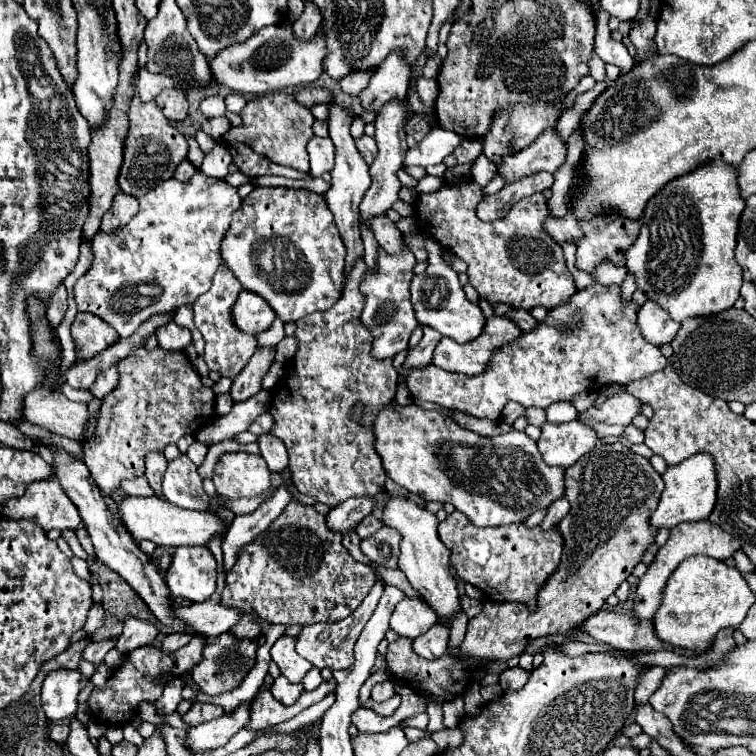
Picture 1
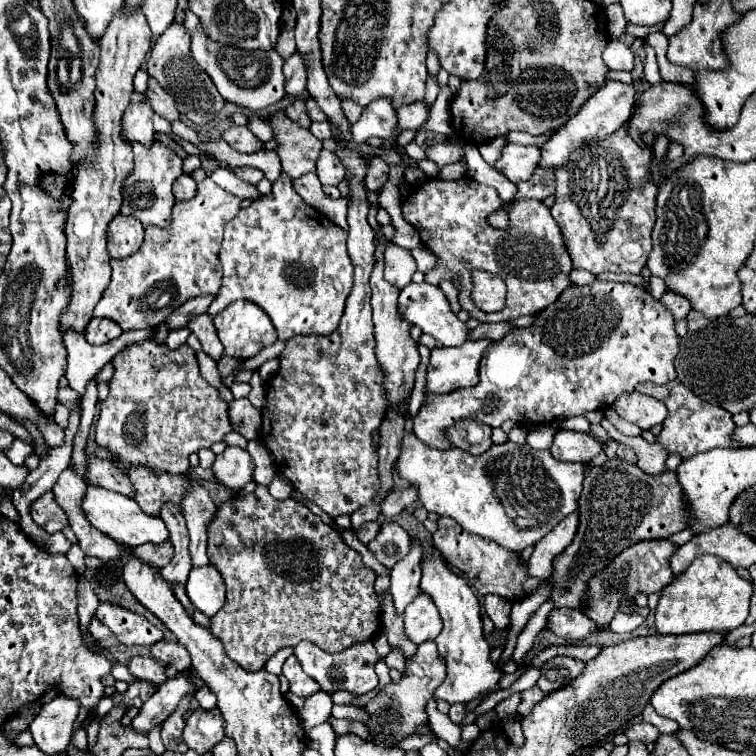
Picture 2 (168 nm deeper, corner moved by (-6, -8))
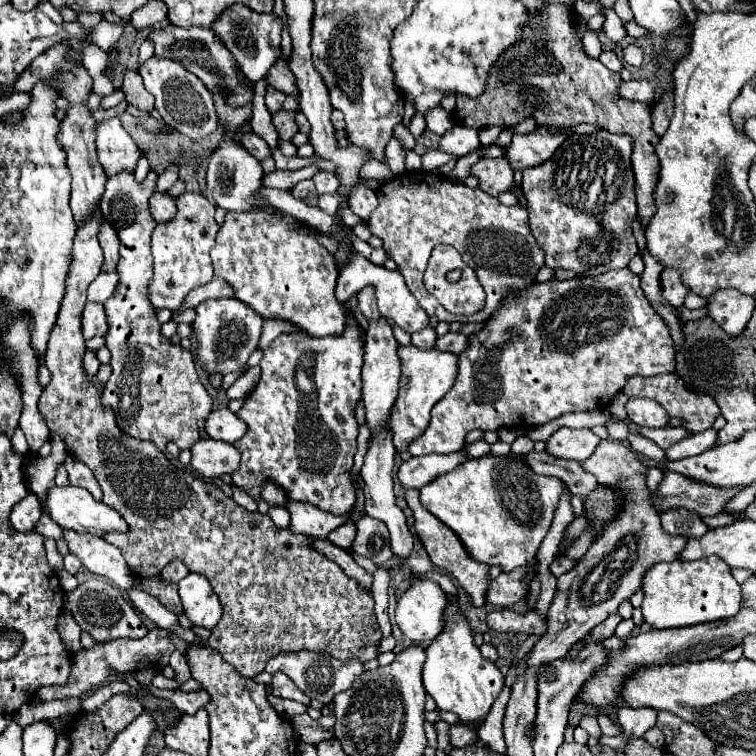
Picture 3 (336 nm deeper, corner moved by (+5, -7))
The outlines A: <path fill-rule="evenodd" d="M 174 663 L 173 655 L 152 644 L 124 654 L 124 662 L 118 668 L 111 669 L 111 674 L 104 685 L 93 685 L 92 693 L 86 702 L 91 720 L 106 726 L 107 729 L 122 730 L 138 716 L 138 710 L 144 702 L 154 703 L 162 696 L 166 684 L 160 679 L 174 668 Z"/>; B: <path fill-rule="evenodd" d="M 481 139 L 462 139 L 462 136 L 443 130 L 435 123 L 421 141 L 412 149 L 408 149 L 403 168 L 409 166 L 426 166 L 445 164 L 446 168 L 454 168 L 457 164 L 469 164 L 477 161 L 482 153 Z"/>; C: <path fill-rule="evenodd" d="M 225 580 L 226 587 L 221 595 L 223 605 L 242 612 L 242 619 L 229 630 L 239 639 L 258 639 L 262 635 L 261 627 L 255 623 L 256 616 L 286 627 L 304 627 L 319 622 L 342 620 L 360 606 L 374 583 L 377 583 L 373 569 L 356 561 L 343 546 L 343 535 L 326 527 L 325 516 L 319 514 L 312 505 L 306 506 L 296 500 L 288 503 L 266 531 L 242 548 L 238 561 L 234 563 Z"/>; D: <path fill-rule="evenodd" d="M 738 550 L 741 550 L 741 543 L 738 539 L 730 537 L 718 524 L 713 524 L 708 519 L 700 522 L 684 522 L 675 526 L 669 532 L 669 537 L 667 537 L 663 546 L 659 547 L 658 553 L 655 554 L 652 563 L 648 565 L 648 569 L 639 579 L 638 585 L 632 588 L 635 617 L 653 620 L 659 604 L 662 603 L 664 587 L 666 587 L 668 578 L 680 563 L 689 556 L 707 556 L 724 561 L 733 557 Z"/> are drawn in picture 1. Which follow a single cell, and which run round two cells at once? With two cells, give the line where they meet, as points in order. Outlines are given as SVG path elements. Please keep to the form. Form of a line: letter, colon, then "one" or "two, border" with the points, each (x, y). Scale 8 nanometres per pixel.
A: one
B: two, border (463, 139), (442, 160), (443, 162)
C: one
D: one

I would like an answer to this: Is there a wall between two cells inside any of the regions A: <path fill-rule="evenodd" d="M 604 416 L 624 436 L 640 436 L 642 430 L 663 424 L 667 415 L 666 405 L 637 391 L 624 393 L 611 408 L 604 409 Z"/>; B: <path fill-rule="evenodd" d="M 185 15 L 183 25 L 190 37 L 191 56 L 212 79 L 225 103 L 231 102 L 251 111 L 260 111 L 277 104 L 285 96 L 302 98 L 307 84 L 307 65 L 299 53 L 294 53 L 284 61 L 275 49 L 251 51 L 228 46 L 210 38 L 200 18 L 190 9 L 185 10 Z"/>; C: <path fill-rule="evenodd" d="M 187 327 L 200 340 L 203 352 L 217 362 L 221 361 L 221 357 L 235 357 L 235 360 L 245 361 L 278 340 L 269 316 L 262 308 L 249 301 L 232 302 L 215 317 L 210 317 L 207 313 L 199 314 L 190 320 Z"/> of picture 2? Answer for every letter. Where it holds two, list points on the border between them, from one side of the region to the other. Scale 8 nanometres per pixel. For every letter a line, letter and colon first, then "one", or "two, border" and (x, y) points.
A: two, border (613, 407), (620, 416), (634, 423), (641, 430)
B: two, border (284, 61), (282, 75), (284, 78), (283, 92), (285, 95)
C: two, border (213, 317), (213, 326), (222, 347), (222, 356)

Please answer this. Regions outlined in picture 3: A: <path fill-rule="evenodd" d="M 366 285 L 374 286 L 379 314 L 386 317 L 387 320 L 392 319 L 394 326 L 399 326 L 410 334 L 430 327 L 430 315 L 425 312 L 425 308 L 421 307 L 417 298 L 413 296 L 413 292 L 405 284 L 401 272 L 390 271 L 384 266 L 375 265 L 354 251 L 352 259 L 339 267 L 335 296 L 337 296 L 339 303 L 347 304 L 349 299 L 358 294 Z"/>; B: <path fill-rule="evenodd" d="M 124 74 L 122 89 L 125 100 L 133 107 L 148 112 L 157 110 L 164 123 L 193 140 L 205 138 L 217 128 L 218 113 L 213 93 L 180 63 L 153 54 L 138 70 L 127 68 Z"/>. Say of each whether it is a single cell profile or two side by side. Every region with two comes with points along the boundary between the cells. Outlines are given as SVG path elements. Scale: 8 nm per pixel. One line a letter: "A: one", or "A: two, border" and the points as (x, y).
A: one
B: two, border (138, 70), (137, 72), (142, 79), (143, 86), (153, 96), (155, 109)

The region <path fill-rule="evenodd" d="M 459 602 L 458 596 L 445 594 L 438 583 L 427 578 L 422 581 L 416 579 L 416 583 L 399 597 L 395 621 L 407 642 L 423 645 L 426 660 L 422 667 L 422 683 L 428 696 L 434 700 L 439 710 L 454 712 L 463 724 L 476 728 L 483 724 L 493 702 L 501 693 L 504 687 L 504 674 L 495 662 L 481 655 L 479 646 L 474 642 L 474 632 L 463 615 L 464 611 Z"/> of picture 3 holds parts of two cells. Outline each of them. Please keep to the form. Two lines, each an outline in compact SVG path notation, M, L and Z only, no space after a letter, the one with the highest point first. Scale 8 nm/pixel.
M416 579L401 597L395 609L395 621L407 642L429 644L442 629L446 594L438 583Z
M446 594L442 629L433 641L423 645L426 660L422 667L422 683L439 710L454 712L463 724L476 728L483 724L493 702L501 693L504 674L495 662L481 655L479 646L474 642L474 632L459 602L458 596Z

